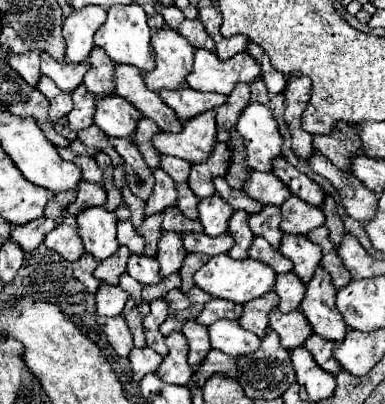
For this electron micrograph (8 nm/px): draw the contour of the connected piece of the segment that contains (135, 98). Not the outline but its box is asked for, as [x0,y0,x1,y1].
[115,64,181,132]

